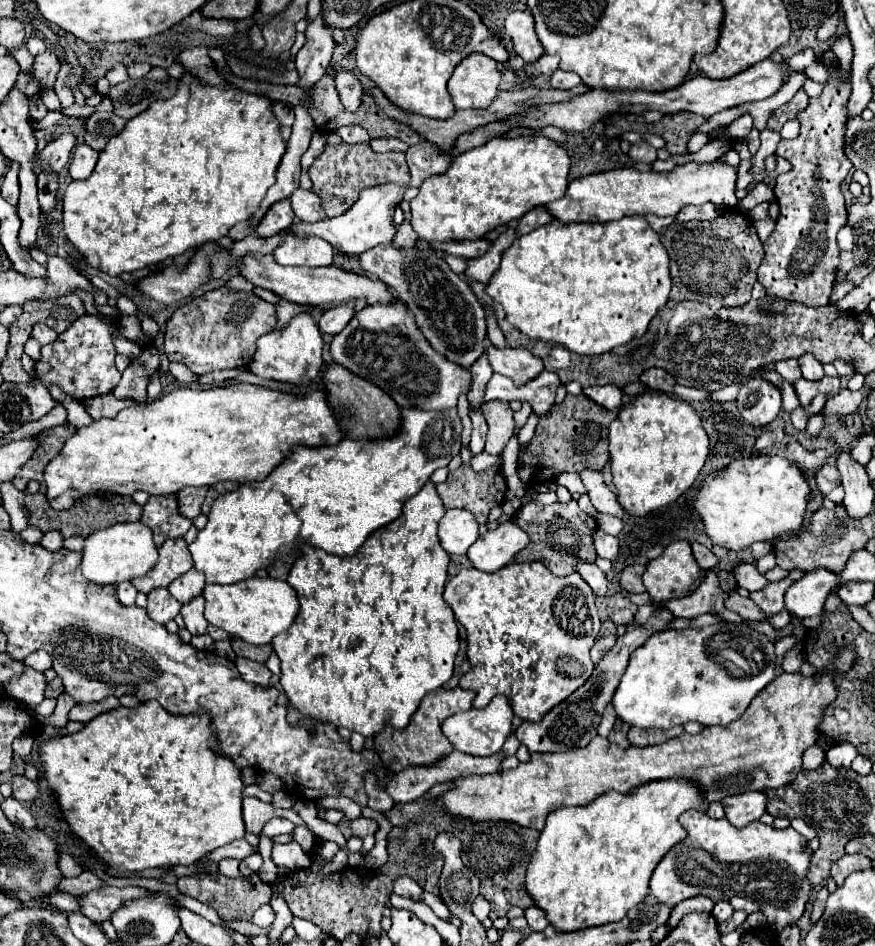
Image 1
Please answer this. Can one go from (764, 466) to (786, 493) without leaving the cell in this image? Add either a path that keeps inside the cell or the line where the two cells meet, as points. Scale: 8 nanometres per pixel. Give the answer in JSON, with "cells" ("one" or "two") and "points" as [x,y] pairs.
{"cells":"one","points":[[775,481]]}

